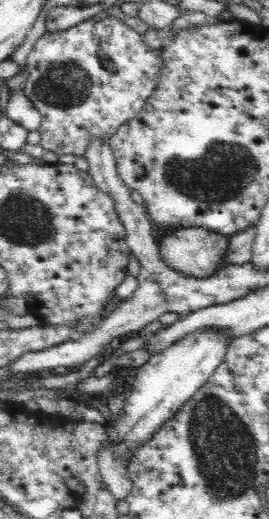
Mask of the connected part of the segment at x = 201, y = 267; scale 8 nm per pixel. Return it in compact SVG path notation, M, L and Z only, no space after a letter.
M160 228L163 233L159 243L162 261L174 271L198 279L209 278L225 268L226 254L229 252L229 238L204 228L168 229Z

